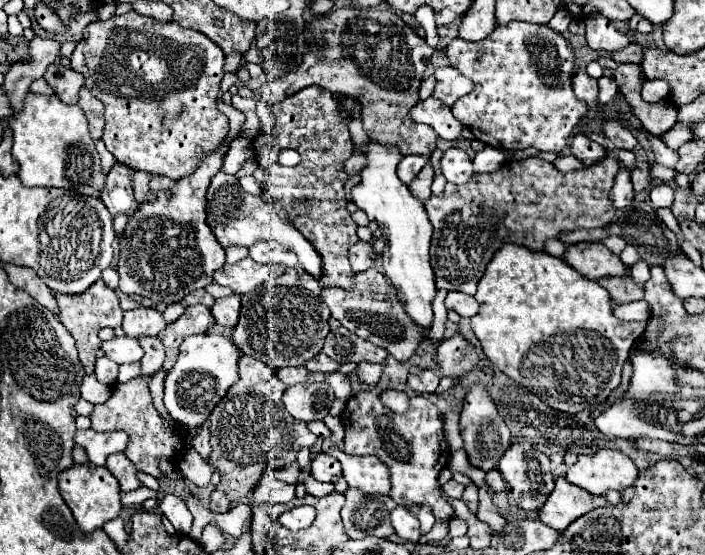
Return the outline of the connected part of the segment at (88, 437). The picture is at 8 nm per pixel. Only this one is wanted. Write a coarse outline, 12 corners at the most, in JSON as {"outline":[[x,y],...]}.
{"outline":[[77,431],[81,445],[95,465],[105,465],[127,445],[127,433]]}

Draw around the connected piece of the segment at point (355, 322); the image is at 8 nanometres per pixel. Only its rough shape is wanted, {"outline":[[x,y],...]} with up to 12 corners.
{"outline":[[377,269],[323,289],[345,329],[401,363],[427,335]]}

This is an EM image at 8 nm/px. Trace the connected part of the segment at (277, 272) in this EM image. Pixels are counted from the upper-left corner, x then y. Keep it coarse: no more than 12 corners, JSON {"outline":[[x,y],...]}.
{"outline":[[251,257],[225,263],[213,273],[215,283],[243,295],[285,267],[261,265]]}

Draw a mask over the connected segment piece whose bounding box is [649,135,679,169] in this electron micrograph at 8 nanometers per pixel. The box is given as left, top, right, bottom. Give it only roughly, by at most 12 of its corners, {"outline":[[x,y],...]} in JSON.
{"outline":[[649,135],[655,163],[675,167],[677,153],[659,137]]}

